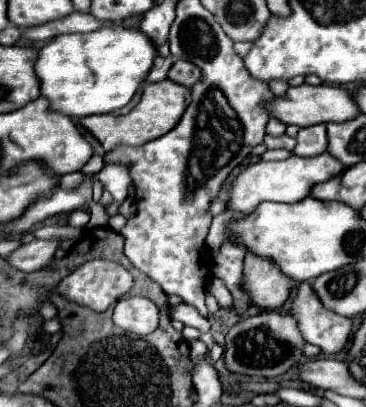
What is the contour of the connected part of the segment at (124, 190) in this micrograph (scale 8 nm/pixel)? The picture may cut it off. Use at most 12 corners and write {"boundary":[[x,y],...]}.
{"boundary":[[106,163],[96,179],[122,203],[132,185],[130,169]]}

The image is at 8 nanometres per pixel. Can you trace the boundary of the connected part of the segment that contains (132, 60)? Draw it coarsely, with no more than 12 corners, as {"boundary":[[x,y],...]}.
{"boundary":[[118,25],[54,37],[34,71],[52,113],[122,109],[156,49]]}

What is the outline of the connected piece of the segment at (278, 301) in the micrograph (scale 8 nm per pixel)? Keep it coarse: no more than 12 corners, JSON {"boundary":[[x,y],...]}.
{"boundary":[[246,253],[242,289],[258,311],[286,303],[292,279]]}

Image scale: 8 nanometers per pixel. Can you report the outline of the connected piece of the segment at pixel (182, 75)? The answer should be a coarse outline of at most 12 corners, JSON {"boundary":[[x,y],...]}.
{"boundary":[[174,61],[168,79],[190,87],[200,69],[188,61]]}

